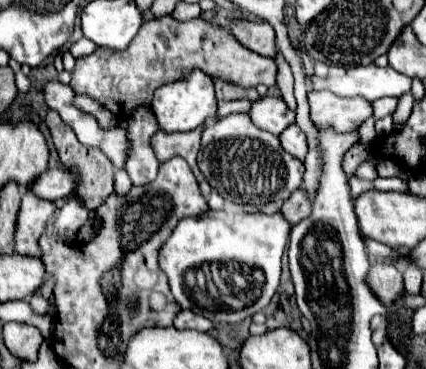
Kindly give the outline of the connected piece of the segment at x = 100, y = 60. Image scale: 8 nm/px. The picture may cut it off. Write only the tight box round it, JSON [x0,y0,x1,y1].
[71,16,277,120]

